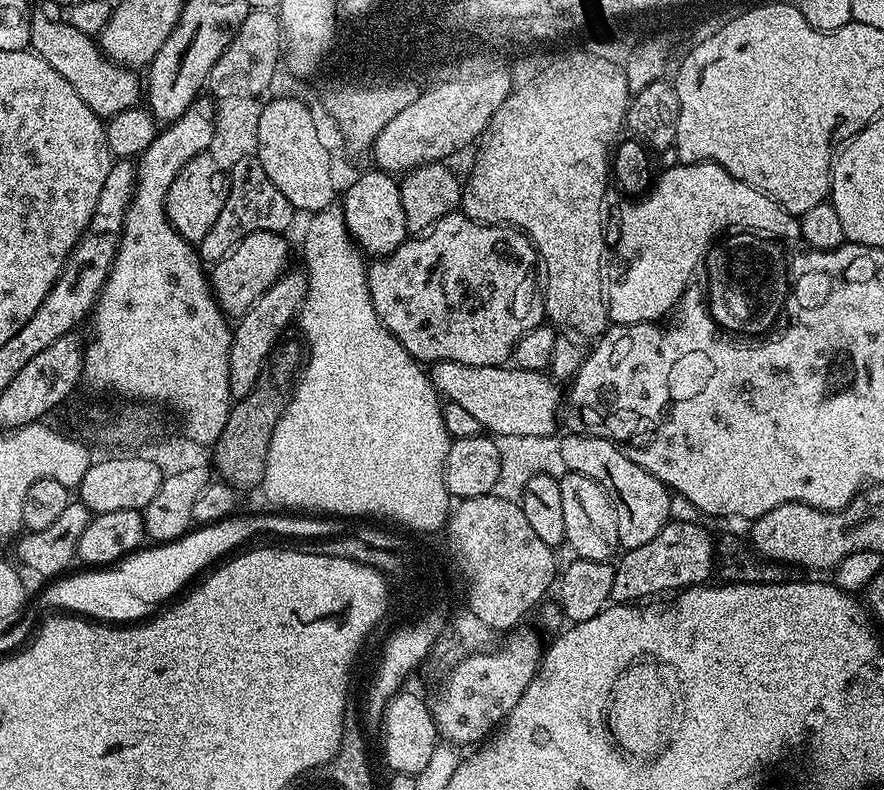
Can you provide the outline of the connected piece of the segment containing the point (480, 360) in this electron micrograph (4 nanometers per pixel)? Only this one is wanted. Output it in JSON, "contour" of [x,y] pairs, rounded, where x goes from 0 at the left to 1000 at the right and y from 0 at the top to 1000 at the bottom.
{"contour":[[[516,268],[505,271],[483,294],[472,297],[469,301],[459,303],[440,324],[422,328],[415,335],[416,366],[421,386],[428,403],[441,418],[441,423],[446,423],[446,428],[450,428],[450,433],[455,433],[455,438],[468,454],[481,462],[488,463],[495,458],[523,458],[527,463],[570,463],[579,456],[579,446],[590,428],[590,423],[604,418],[618,405],[613,354],[609,348],[609,320],[602,310],[601,303],[594,299],[592,292],[564,284],[540,284],[538,280],[528,276],[521,277],[521,284],[516,285],[517,276]]]}

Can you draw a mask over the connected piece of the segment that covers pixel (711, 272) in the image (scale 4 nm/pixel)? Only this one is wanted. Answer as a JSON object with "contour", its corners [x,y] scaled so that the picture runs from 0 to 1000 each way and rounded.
{"contour":[[[835,294],[820,297],[801,315],[799,378],[802,399],[813,414],[831,424],[855,428],[879,409],[878,403],[881,397],[883,401],[894,368],[894,329],[890,323],[887,325],[887,314],[877,301]]]}

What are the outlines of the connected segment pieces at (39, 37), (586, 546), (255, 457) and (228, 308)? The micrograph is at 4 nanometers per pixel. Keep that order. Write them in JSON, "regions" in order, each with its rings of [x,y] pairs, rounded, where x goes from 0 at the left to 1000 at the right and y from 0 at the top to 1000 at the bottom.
{"regions":[[[[40,11],[35,23],[35,65],[55,78],[88,115],[88,122],[104,139],[109,147],[122,151],[138,139],[155,135],[161,122],[161,101],[153,90],[130,81],[114,66],[110,52],[87,35],[76,25],[58,28],[46,13]]],[[[639,596],[637,601],[632,604],[632,610],[636,620],[636,652],[640,659],[638,682],[641,692],[647,692],[657,709],[691,710],[701,694],[701,682],[699,656],[688,622],[676,615],[672,605],[663,605],[663,600]]],[[[326,423],[313,430],[296,463],[296,473],[292,473],[292,484],[287,484],[278,504],[264,510],[256,539],[239,568],[240,582],[249,596],[248,606],[268,620],[293,619],[298,614],[301,575],[305,570],[305,554],[310,554],[310,539],[314,529],[319,529],[324,514],[328,514],[335,490],[344,476],[348,461],[348,432],[343,424],[334,424]]],[[[293,294],[283,296],[283,301],[274,301],[269,311],[256,327],[251,327],[245,334],[239,335],[238,358],[240,371],[244,375],[249,391],[259,403],[270,403],[276,400],[314,357],[314,352],[327,343],[326,334],[326,309],[322,300],[314,294]]]]}

